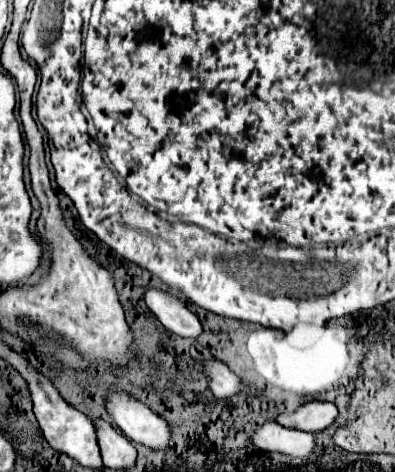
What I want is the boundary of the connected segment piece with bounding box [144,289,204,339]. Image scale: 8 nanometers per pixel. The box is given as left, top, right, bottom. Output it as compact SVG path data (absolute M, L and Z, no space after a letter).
M148 289L146 291L146 305L148 309L160 319L160 323L180 335L180 337L188 337L188 339L196 339L202 335L202 323L198 321L198 317L186 307L184 301L158 291L158 289Z

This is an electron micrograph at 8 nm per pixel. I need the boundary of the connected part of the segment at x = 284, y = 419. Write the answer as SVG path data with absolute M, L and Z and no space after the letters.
M310 401L302 407L298 407L294 413L282 413L278 415L278 423L290 429L300 431L324 431L338 419L338 407L334 403L322 403L322 401Z

